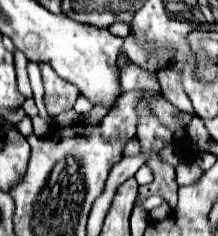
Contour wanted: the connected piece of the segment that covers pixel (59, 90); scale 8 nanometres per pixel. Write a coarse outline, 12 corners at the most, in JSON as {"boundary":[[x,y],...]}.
{"boundary":[[41,63],[45,109],[51,117],[73,109],[79,91]]}

